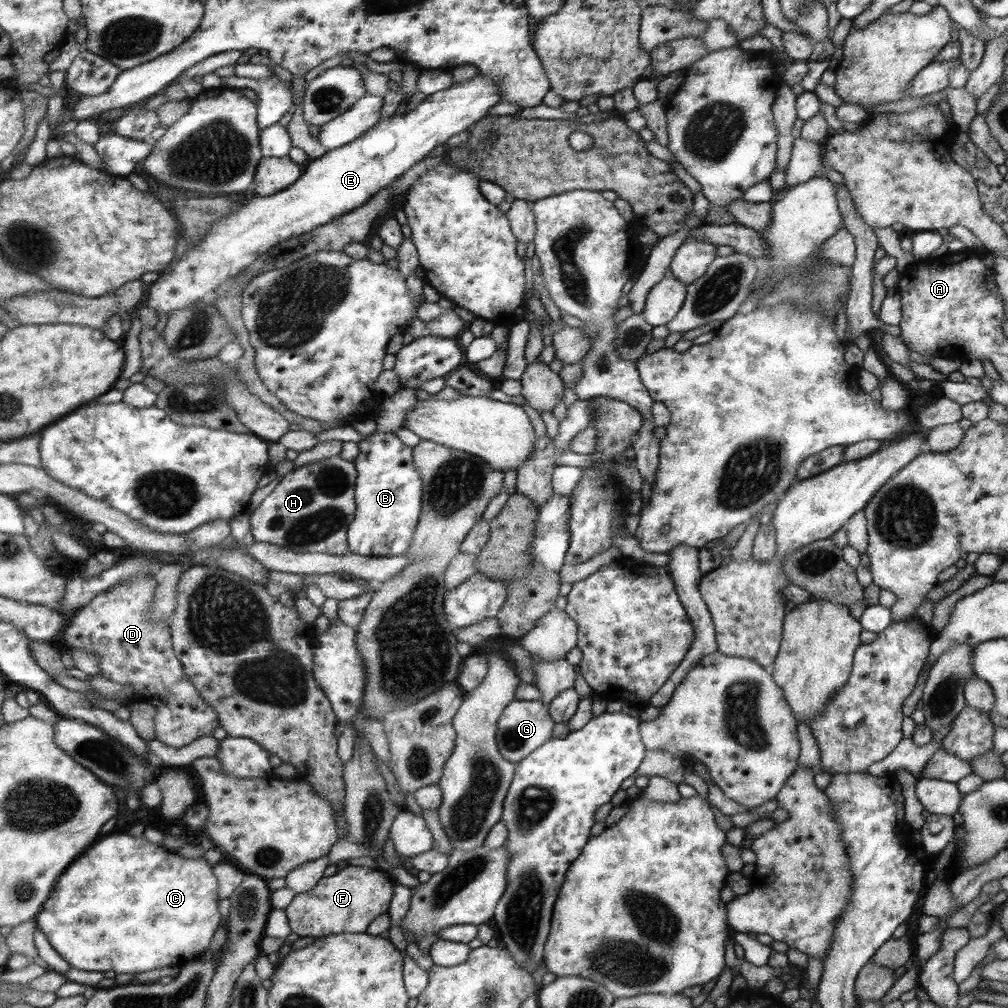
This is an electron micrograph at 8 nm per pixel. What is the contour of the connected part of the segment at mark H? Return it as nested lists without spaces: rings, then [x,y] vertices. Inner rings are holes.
[[[340,454],[294,468],[252,511],[249,529],[254,540],[292,552],[332,555],[349,552],[347,532],[355,520],[357,479],[354,461],[342,459]]]

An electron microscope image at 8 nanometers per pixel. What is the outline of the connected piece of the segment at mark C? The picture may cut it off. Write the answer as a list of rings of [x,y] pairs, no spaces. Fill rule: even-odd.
[[[111,833],[106,834],[100,840],[84,854],[81,856],[72,866],[70,866],[70,870],[68,870],[68,874],[64,874],[64,878],[58,882],[56,885],[55,893],[52,894],[48,903],[45,904],[44,910],[39,914],[37,921],[39,924],[39,929],[42,932],[45,932],[51,943],[56,947],[56,950],[72,964],[74,968],[79,968],[80,970],[87,970],[88,972],[110,972],[110,970],[115,971],[117,974],[138,974],[140,972],[148,972],[148,970],[156,970],[156,968],[164,968],[164,966],[179,966],[181,967],[183,964],[190,963],[192,961],[196,961],[202,957],[204,952],[210,948],[210,942],[212,942],[212,936],[214,936],[214,932],[216,932],[216,928],[218,928],[218,924],[220,924],[220,910],[218,910],[218,879],[214,876],[213,865],[209,864],[204,857],[198,858],[184,858],[181,855],[172,854],[172,852],[166,852],[164,848],[160,848],[160,845],[149,841],[144,835],[140,837],[132,836],[129,833]]]

